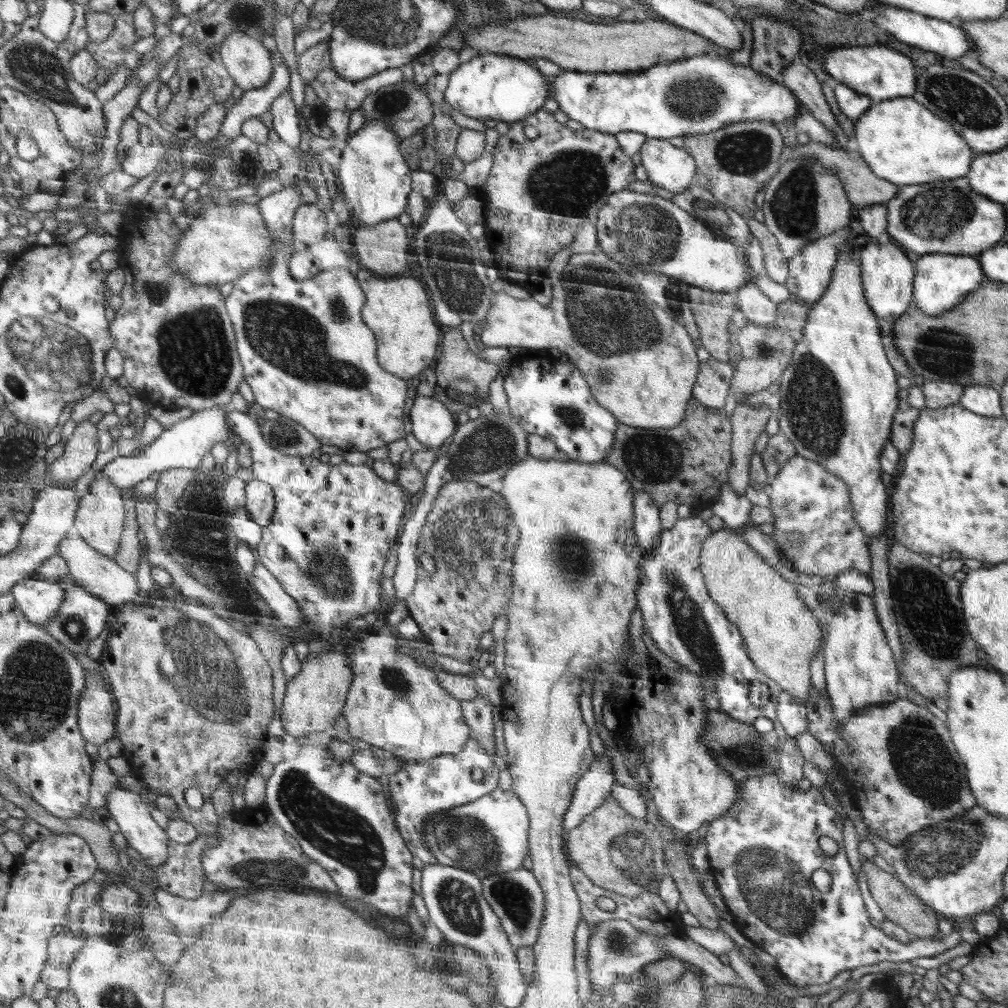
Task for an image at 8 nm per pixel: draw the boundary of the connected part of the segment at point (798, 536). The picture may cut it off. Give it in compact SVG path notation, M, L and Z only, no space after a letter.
M795 454L763 491L770 497L770 509L774 512L774 532L770 537L795 572L829 579L837 579L840 573L848 570L870 575L868 538L854 520L850 488L846 482L830 474L830 470L818 462Z

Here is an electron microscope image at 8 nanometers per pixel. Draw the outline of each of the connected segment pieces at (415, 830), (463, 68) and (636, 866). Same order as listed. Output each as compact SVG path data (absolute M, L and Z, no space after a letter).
M472 735L466 741L464 749L458 753L442 753L425 761L407 762L389 775L390 804L397 814L398 830L402 831L406 846L413 851L414 856L420 858L425 865L436 864L437 858L425 843L426 822L438 812L478 801L478 798L485 797L496 789L496 782L498 766Z
M486 52L472 58L449 74L450 82L444 101L458 113L468 118L485 121L516 123L537 113L549 99L546 76L534 69L526 60Z
M612 795L605 798L596 810L584 817L580 825L569 831L566 847L568 847L568 855L574 861L574 865L582 869L590 881L599 887L604 887L627 897L636 897L646 891L658 892L662 874L664 874L660 834L652 824L648 824L648 821L634 818L628 814L624 808L618 805L618 801Z

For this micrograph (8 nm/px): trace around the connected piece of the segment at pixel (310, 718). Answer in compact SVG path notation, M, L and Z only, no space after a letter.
M338 646L328 652L309 654L302 662L302 670L288 682L282 704L282 728L286 734L299 741L310 732L322 732L334 726L336 718L344 713L348 702L349 687L353 684L354 674L350 670L350 660L346 656L346 646Z

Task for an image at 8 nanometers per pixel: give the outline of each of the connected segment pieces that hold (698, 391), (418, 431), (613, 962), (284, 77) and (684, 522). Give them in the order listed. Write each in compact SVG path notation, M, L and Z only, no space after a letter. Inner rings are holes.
M708 358L702 363L698 373L697 384L694 385L694 399L706 403L706 406L722 409L730 389L733 369L730 363Z
M417 395L408 414L411 433L424 446L434 448L438 454L457 430L454 413L433 396Z
M610 920L596 924L588 944L587 967L589 982L592 989L596 989L598 996L605 997L610 994L610 988L624 976L629 977L640 971L648 963L664 958L678 958L700 967L706 974L714 978L716 985L738 986L736 984L736 971L730 965L724 964L720 959L700 946L697 942L681 936L652 936L646 932L638 932L628 920Z
M286 64L275 66L272 79L263 88L244 91L236 106L227 112L222 128L222 135L234 140L241 134L241 127L246 120L261 118L271 110L272 104L282 92L288 92L289 71Z
M692 514L691 516L687 518L680 518L678 519L678 522L672 526L672 528L666 529L662 531L662 534L660 534L660 544L656 546L655 550L652 551L646 551L644 555L646 555L646 586L642 586L642 618L644 619L644 633L648 634L650 638L652 638L652 642L654 642L654 646L662 652L662 654L666 654L668 658L671 658L675 662L677 662L679 665L681 665L683 668L686 668L688 672L694 672L694 674L698 674L702 680L712 680L714 682L714 686L716 686L716 693L715 695L718 696L718 701L720 701L720 711L725 712L730 716L730 718L734 718L734 720L738 720L738 722L742 722L742 724L746 724L746 726L753 726L754 721L758 716L765 716L766 718L771 719L772 721L776 718L776 706L778 705L778 696L780 696L780 692L783 692L780 689L780 686L778 684L774 683L764 671L758 669L758 666L756 666L756 663L750 659L749 656L749 650L746 649L746 642L745 638L743 637L742 631L739 630L739 627L737 624L734 624L733 622L730 622L729 619L727 619L727 616L725 615L722 610L720 610L720 607L718 607L718 604L710 598L708 595L708 590L706 589L704 580L703 580L703 574L700 569L700 554L702 553L702 542L710 536L710 534L713 534L713 530L700 518L698 514ZM754 679L758 681L762 681L762 683L767 684L769 687L769 690L771 691L771 702L768 705L765 705L762 708L756 708L753 705L750 705L750 702L748 701L748 686L750 682L754 681Z

